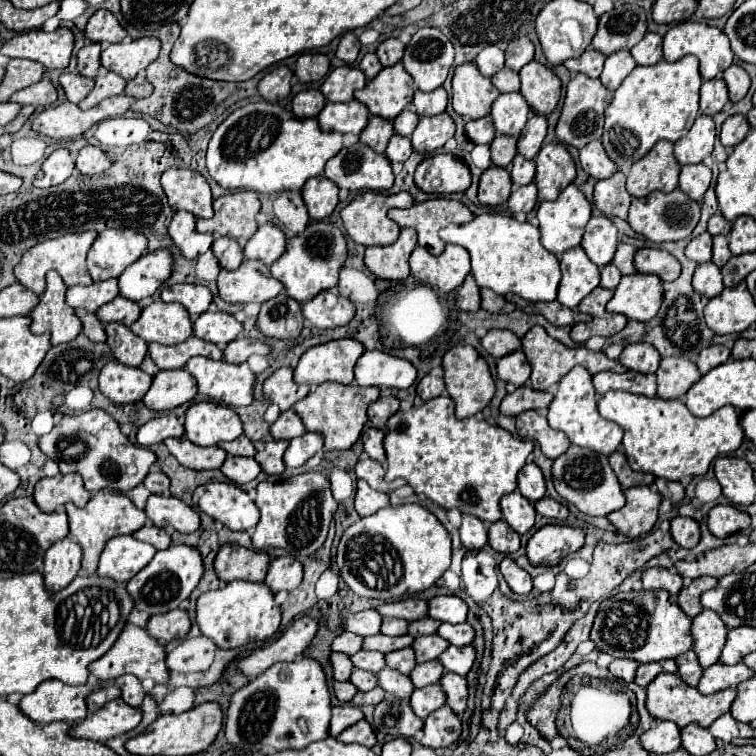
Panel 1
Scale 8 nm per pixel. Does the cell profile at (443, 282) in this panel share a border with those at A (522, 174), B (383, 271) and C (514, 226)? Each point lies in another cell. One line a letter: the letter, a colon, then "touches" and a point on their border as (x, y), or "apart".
A: apart
B: touches (408, 260)
C: touches (466, 251)

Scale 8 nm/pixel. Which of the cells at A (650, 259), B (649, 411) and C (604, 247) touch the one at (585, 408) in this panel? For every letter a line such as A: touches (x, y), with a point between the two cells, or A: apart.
A: apart
B: touches (610, 420)
C: apart

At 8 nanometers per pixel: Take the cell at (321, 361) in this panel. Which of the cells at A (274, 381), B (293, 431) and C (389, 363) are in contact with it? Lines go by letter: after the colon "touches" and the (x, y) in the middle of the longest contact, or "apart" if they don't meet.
A: touches (300, 383)
B: apart
C: touches (355, 365)

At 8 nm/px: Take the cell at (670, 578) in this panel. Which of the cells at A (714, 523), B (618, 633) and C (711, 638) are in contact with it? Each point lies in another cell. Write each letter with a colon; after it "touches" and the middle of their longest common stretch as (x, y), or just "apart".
A: apart
B: touches (662, 589)
C: apart

